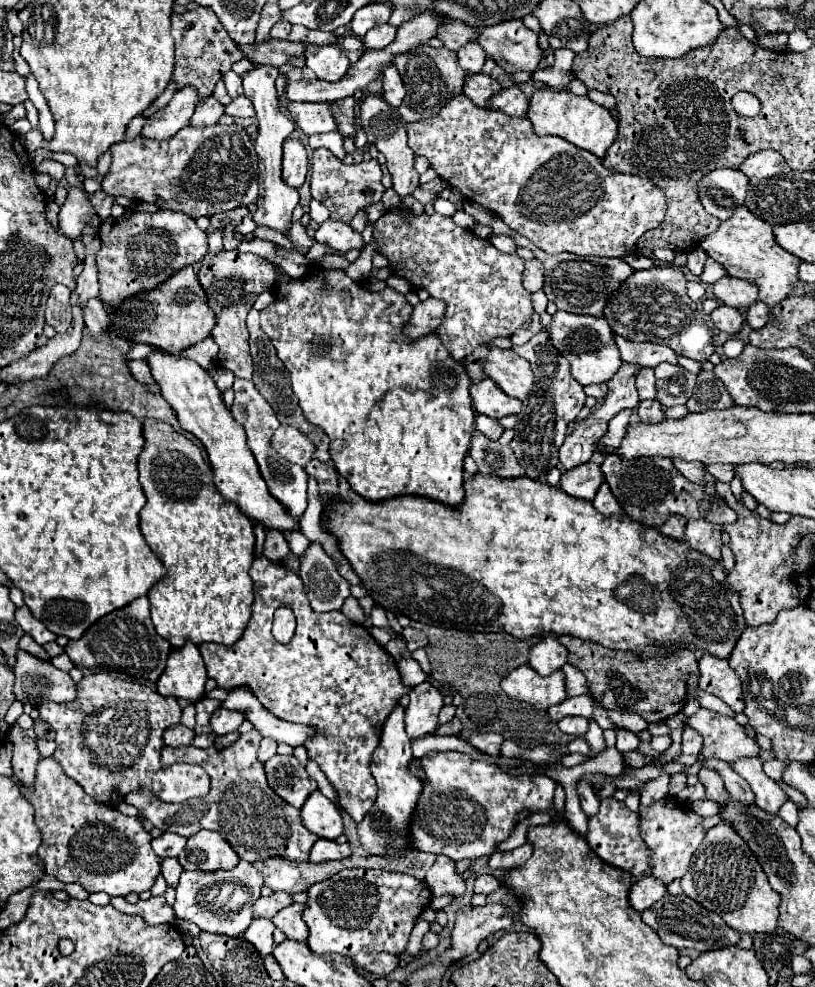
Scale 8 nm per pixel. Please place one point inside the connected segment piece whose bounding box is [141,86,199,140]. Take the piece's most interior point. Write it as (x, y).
(166, 122)

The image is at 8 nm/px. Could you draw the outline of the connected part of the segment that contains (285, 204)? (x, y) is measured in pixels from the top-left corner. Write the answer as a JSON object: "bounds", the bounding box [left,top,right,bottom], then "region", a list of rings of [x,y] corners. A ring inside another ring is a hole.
{"bounds":[243,64,299,236],"region":[[[257,64],[253,70],[243,74],[243,88],[245,96],[253,102],[257,120],[259,120],[259,136],[255,142],[255,150],[259,156],[259,198],[257,208],[253,214],[253,222],[257,226],[267,226],[271,230],[281,232],[283,236],[289,234],[291,228],[291,212],[299,204],[299,194],[295,188],[289,188],[281,178],[281,158],[283,158],[283,142],[289,138],[289,134],[295,130],[295,124],[281,114],[279,110],[279,98],[275,90],[275,80],[279,76],[279,70],[273,66]]]}

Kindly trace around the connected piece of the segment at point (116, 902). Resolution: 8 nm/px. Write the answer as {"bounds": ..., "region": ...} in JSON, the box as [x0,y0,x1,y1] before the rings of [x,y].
{"bounds":[111,896,175,924],"region":[[[151,896],[149,900],[139,900],[137,904],[129,904],[123,898],[111,898],[111,906],[115,906],[119,912],[125,914],[137,914],[147,924],[173,924],[175,912],[171,906],[167,906],[163,896]]]}

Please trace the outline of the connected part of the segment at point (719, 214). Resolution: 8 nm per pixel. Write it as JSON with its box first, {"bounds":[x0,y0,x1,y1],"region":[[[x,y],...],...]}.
{"bounds":[699,168,747,220],"region":[[[719,168],[699,180],[699,200],[719,220],[727,220],[737,206],[743,206],[745,192],[747,178],[739,170]]]}

